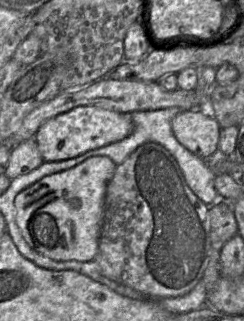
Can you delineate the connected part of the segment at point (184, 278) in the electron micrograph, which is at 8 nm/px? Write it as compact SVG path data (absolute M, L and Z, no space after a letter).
M147 142L139 146L129 157L121 164L117 165L114 175L106 188L105 208L103 225L100 234L98 252L95 263L100 272L107 278L133 288L144 294L149 299L164 299L179 297L189 293L203 278L204 271L210 259L210 238L208 234L208 211L209 205L202 202L188 187L183 174L173 155L162 145L155 142Z

